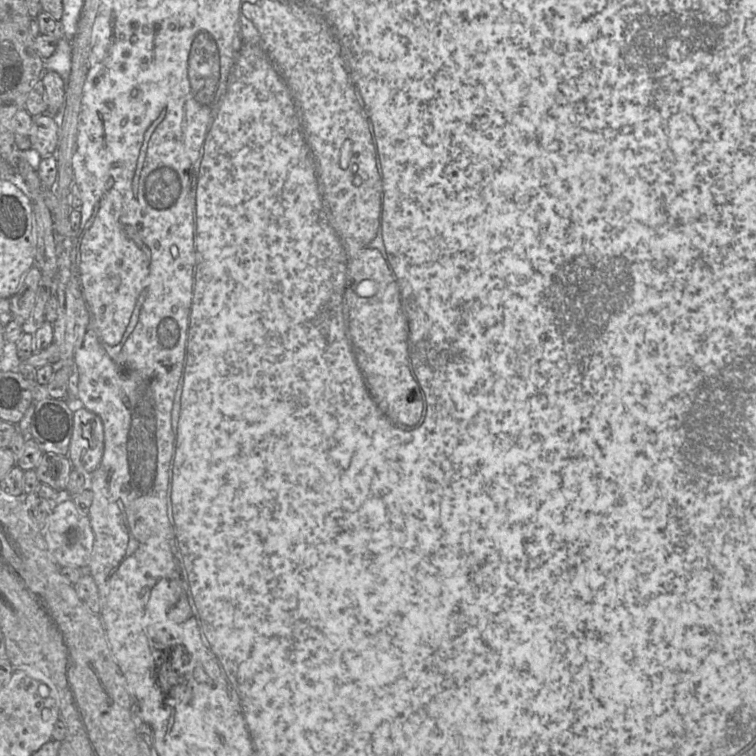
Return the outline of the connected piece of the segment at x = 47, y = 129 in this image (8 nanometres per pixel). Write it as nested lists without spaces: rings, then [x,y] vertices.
[[[50,114],[33,117],[31,130],[31,149],[40,157],[56,155],[58,146],[58,124],[56,118]]]

